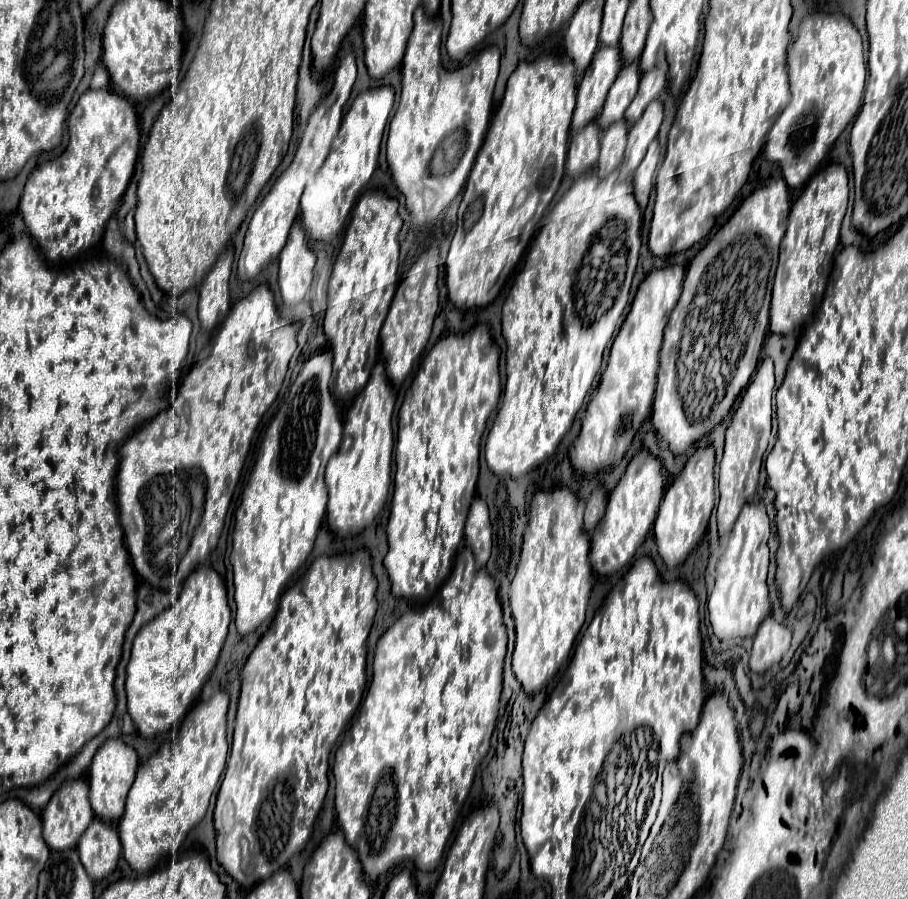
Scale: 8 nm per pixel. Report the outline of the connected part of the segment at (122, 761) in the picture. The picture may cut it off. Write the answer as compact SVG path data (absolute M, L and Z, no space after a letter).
M109 738L95 754L89 768L89 798L97 816L103 816L107 822L117 822L125 810L127 792L135 780L135 772L139 766L139 756L133 748L129 748L121 738Z

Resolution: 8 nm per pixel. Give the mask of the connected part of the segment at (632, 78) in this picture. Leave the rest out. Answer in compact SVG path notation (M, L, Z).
M635 60L635 64L625 64L621 68L615 84L611 86L611 92L607 94L607 104L603 106L603 112L599 116L599 124L603 130L613 122L623 120L623 114L637 92L639 76L641 76L639 60Z

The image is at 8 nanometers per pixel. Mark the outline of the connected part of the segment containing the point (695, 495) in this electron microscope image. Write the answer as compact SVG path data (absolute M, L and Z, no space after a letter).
M713 446L697 448L693 456L687 460L681 474L673 480L673 484L667 488L663 496L663 504L659 506L653 532L655 532L655 542L659 546L659 554L669 568L679 566L689 556L689 552L699 544L701 536L707 530L715 502L713 466L715 466L715 448Z

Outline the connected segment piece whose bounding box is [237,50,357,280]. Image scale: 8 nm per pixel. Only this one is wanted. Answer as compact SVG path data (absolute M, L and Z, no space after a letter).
M345 50L337 70L335 70L335 76L333 76L333 88L331 92L313 108L309 120L307 120L307 126L303 130L303 136L301 136L301 142L299 142L299 148L295 152L295 158L293 162L289 164L289 168L275 180L273 188L269 190L269 194L263 198L263 202L259 204L259 208L255 210L251 222L249 222L249 228L245 232L245 242L243 242L243 250L241 250L241 256L239 256L239 262L237 262L237 276L239 280L251 280L259 274L259 270L271 262L273 258L279 256L281 248L285 246L285 240L287 240L287 234L289 234L289 228L293 224L293 220L299 216L299 198L303 194L303 188L307 184L307 180L319 170L319 166L325 162L329 150L331 150L331 144L339 132L339 124L341 124L341 118L343 118L343 108L349 100L349 94L351 94L351 86L355 82L355 74L357 74L357 68L355 68L355 56L351 50Z

